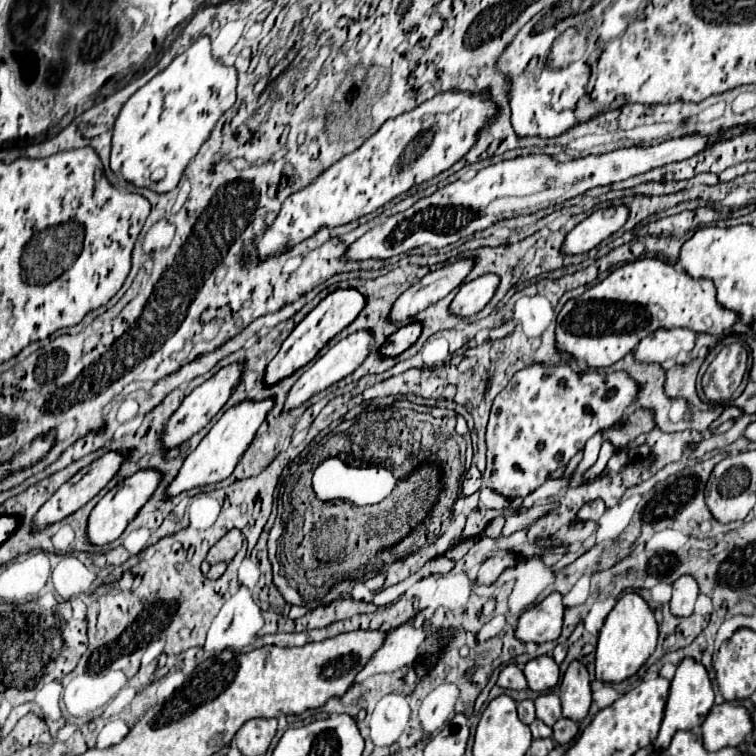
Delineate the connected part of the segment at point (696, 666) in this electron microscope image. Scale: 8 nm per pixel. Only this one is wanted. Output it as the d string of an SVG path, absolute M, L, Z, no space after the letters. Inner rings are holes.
M683 658L683 662L677 666L675 678L671 680L671 690L669 690L667 706L663 712L661 730L655 740L655 748L657 750L667 748L677 730L691 730L695 726L701 726L701 722L705 720L705 716L709 714L709 710L713 706L713 698L715 698L715 694L713 694L713 686L711 686L705 666L693 658Z

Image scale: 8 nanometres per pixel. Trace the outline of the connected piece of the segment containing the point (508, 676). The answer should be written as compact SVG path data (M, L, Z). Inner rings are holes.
M507 664L501 670L501 674L497 678L497 684L501 688L509 688L509 690L523 690L523 688L527 688L527 680L525 680L523 672L515 664Z

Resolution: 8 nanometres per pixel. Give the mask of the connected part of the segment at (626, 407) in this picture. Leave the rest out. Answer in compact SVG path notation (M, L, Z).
M533 364L517 372L505 390L501 390L493 402L487 424L487 470L483 474L483 486L493 488L505 498L525 498L529 492L547 482L549 474L565 466L585 442L607 426L617 424L625 414L633 410L637 396L637 384L625 372L585 372L575 374L569 366L541 366Z

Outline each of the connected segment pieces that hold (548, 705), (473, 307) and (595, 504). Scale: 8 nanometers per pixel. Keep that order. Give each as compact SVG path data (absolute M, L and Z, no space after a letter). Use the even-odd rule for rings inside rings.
M547 692L535 698L535 708L537 708L537 718L543 720L547 726L553 726L561 718L561 700L555 692Z
M485 274L477 280L465 282L459 294L455 296L455 300L451 302L451 312L457 316L479 314L487 306L487 302L493 298L499 280L501 278L497 278L497 274Z
M593 500L593 502L587 502L579 512L577 512L577 518L579 520L587 520L587 518L593 518L593 520L599 520L605 512L605 504L601 500Z

